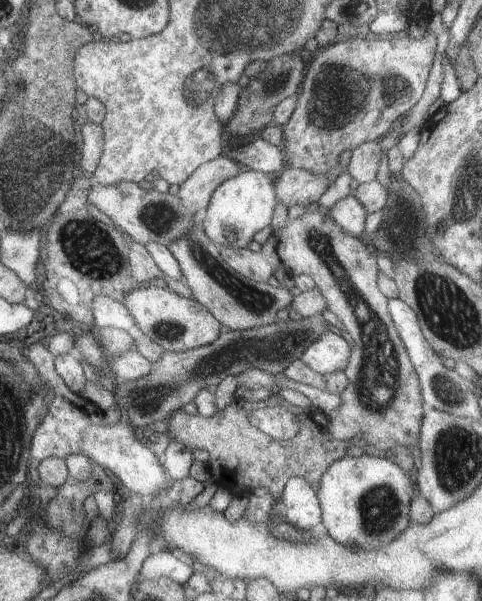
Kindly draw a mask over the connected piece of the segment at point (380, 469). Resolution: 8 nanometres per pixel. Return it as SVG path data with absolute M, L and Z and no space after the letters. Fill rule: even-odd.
M369 454L345 456L332 463L320 477L317 497L322 511L320 530L341 545L381 549L409 527L410 505L417 495L413 474L388 458Z

